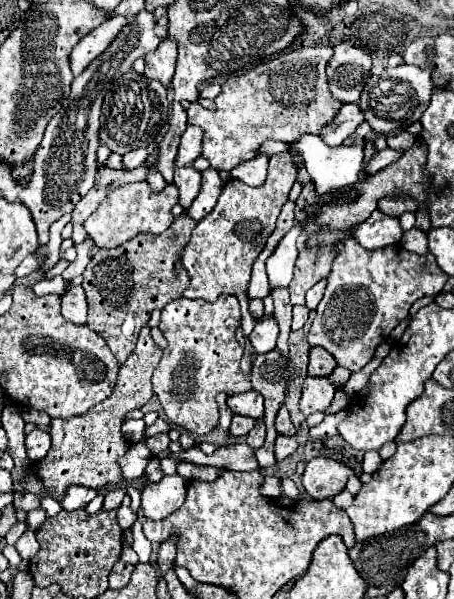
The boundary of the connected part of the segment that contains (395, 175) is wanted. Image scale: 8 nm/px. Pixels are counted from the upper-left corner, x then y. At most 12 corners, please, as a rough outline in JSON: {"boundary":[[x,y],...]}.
{"boundary":[[423,143],[365,183],[315,197],[311,181],[295,219],[317,223],[317,245],[337,245],[381,197],[425,201]]}

